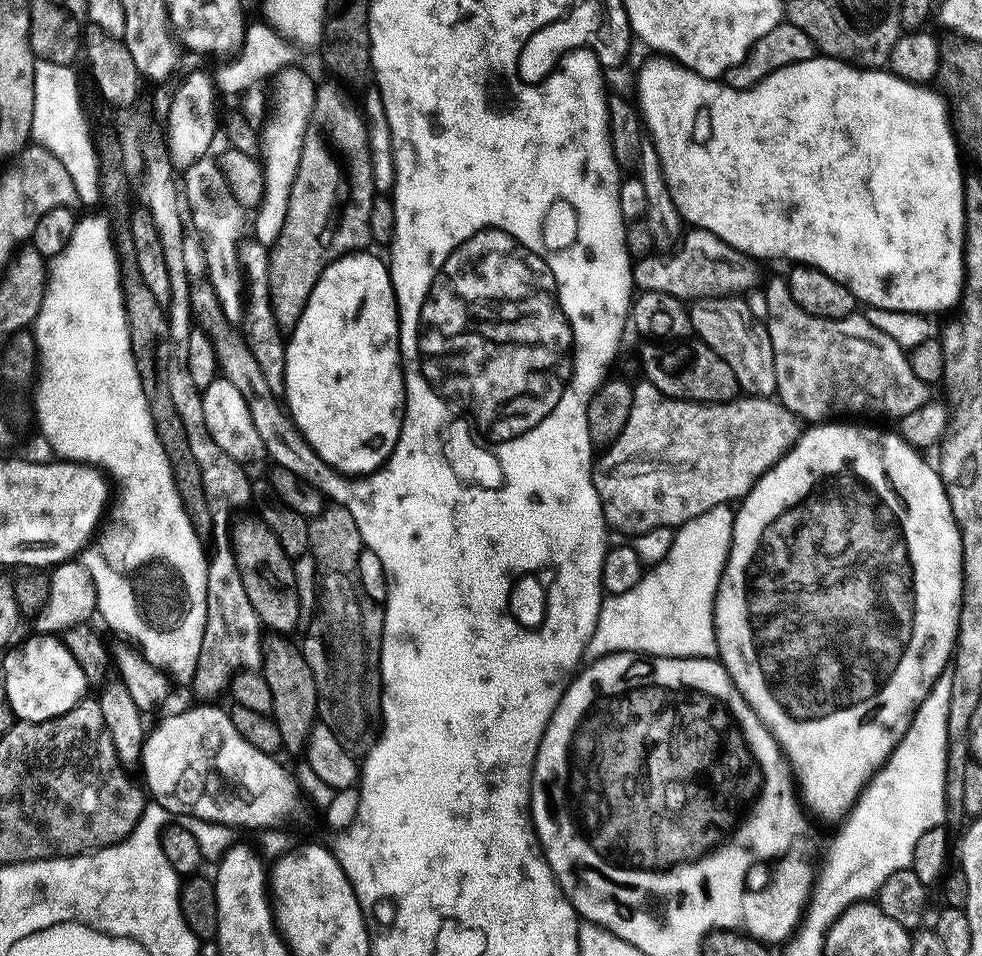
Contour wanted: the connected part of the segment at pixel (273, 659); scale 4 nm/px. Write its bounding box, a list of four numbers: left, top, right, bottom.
[262,638,318,754]

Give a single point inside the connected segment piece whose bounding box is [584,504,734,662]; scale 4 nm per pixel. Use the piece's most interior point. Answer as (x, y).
(672, 612)

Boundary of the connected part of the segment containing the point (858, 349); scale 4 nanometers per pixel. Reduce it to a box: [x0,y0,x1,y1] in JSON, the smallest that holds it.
[764,275,929,422]

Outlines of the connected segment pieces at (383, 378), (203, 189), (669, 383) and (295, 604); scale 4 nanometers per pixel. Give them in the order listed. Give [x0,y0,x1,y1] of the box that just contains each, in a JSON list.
[[284,251,404,478],[182,155,247,276],[640,338,741,404],[231,519,301,634]]

